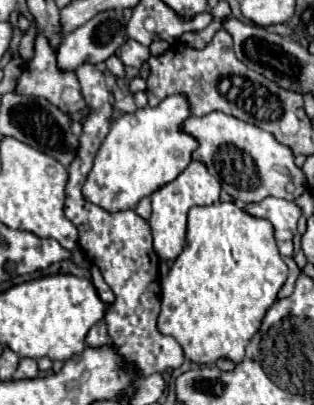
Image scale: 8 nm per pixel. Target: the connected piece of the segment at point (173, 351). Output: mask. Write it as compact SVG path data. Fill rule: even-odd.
M84 64L76 70L76 76L82 86L82 96L92 112L84 122L78 156L68 168L70 178L66 186L64 214L80 232L80 238L78 238L80 250L100 268L104 282L112 288L116 296L114 304L108 308L106 316L101 320L108 340L99 342L98 322L89 330L85 343L87 347L92 348L107 344L114 346L116 352L120 352L120 356L128 360L128 364L136 364L136 368L140 368L140 378L146 378L154 372L164 372L166 368L180 368L184 354L180 344L172 336L162 336L156 328L156 320L160 312L160 276L158 276L158 256L152 248L150 224L132 210L110 214L100 206L86 202L82 198L82 184L92 168L94 156L102 140L110 130L112 106L110 106L110 92L106 88L104 74L96 66Z

